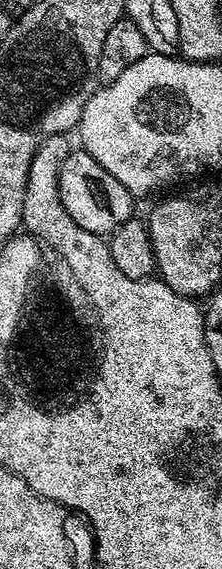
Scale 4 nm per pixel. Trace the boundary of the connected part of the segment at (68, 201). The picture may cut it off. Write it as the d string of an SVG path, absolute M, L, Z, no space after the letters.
M83 148L74 149L67 160L63 160L63 168L59 168L57 187L59 200L67 216L71 216L71 220L75 220L79 228L92 234L108 236L127 219L134 217L135 196L127 188L123 188L123 184L115 180L115 176L111 176L108 165L100 157L89 154Z

